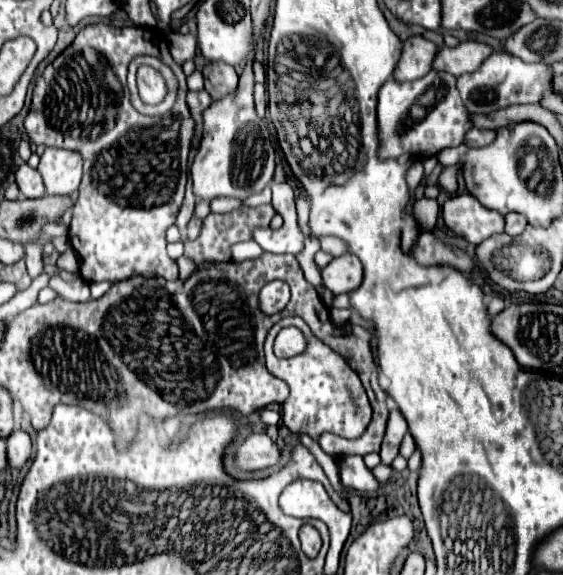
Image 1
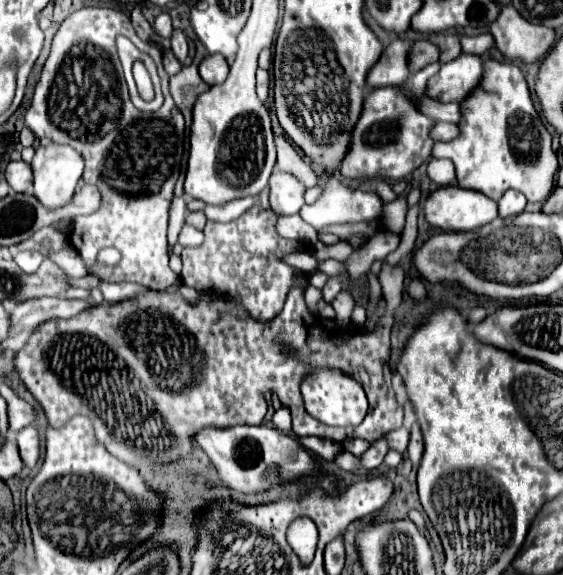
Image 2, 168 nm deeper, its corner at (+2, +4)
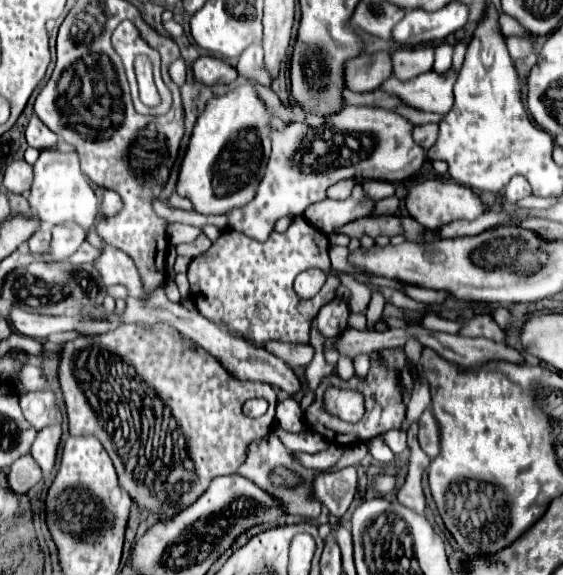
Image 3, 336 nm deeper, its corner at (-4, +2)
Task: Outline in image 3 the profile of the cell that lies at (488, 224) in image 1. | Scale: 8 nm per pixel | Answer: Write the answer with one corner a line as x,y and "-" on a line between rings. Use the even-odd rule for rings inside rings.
426,180
422,184
412,186
412,190
406,198
406,208
416,222
420,222
424,228
430,228
430,230
436,230
454,220
474,220
486,212
484,202
480,200
480,196
474,190
470,190
468,186
462,186
458,182
452,182
452,180
450,182

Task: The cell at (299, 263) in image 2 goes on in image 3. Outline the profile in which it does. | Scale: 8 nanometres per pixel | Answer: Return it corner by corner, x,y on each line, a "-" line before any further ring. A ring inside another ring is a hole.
341,273
340,274
340,282
352,292
352,296
348,298
347,304
348,308
352,310
352,312
366,312
366,308
368,308
368,302
370,302
370,290
368,290
368,286
364,286
364,284
360,284
358,280
354,280
352,276

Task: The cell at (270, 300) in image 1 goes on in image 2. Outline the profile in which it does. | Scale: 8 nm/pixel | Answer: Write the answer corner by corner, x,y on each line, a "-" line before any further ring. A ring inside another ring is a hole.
252,206
238,220
220,224
206,222
204,242
198,248
182,250
182,282
198,292
212,292
244,306
258,322
270,322
282,312
286,296
292,288
306,288
308,276
284,262
284,256
302,252
300,240
282,238
276,232
276,214
262,206

